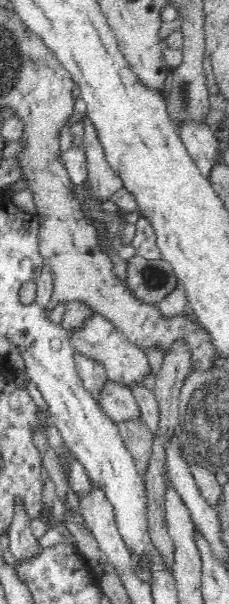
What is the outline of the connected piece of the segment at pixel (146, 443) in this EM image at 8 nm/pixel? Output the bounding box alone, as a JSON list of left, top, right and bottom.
[116,418,154,476]

